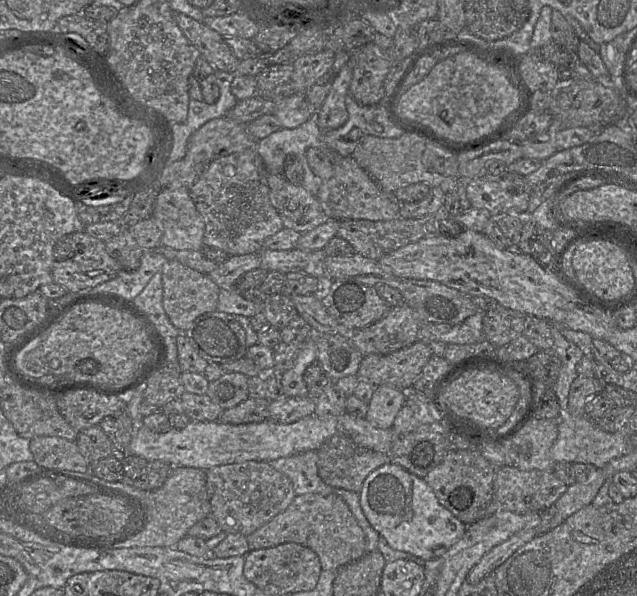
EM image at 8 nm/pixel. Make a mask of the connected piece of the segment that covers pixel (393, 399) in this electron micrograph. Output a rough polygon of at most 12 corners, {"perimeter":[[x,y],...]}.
{"perimeter":[[378,386],[365,418],[377,428],[391,429],[407,392]]}

